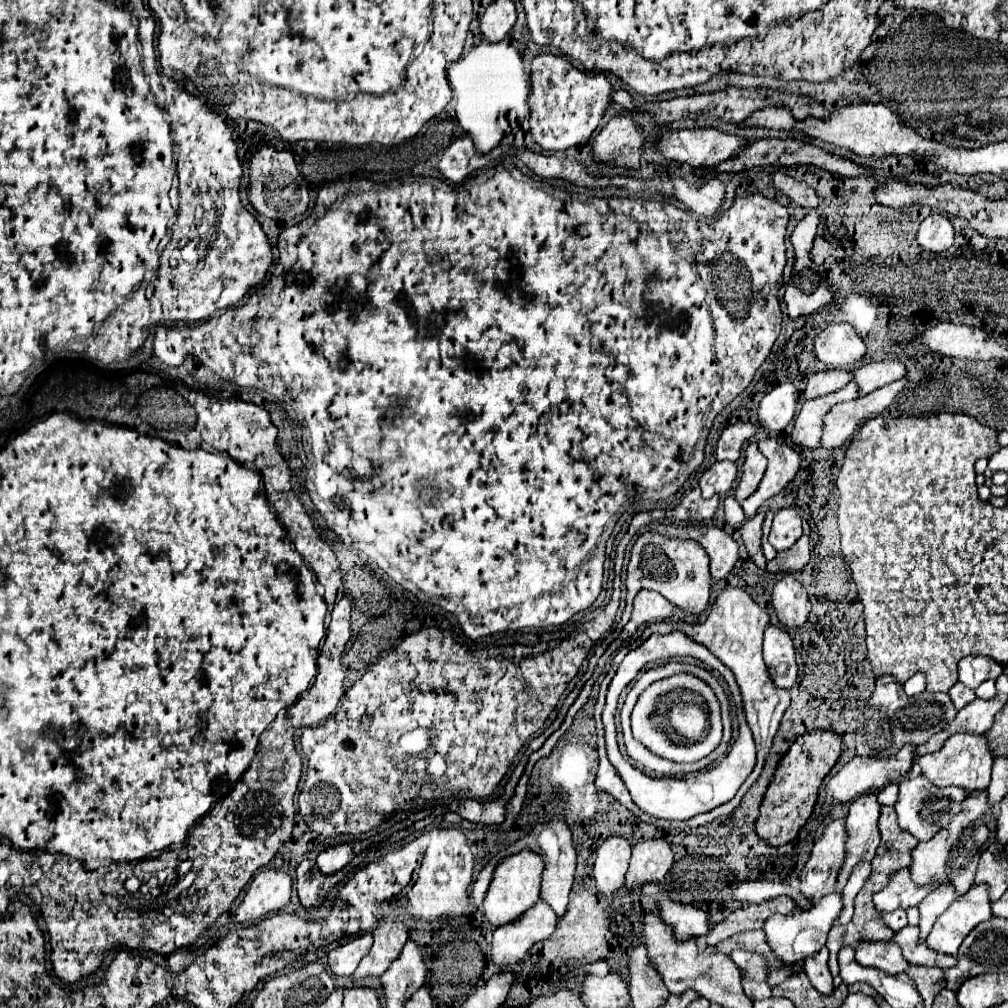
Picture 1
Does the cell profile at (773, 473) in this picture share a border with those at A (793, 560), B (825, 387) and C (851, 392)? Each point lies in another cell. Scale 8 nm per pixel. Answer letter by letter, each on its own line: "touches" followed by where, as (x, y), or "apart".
A: apart
B: apart
C: touches (791, 444)

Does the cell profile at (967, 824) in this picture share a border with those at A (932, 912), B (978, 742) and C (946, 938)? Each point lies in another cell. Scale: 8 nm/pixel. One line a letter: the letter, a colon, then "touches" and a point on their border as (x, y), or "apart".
A: touches (952, 884)
B: touches (976, 789)
C: touches (966, 891)

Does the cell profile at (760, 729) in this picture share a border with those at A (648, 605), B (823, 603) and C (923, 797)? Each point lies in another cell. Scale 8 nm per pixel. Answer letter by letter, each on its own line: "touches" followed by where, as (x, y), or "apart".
A: touches (650, 623)
B: touches (779, 723)
C: apart

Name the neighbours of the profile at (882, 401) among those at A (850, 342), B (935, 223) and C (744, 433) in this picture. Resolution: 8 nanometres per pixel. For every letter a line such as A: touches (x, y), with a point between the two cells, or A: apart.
A: apart
B: apart
C: apart

